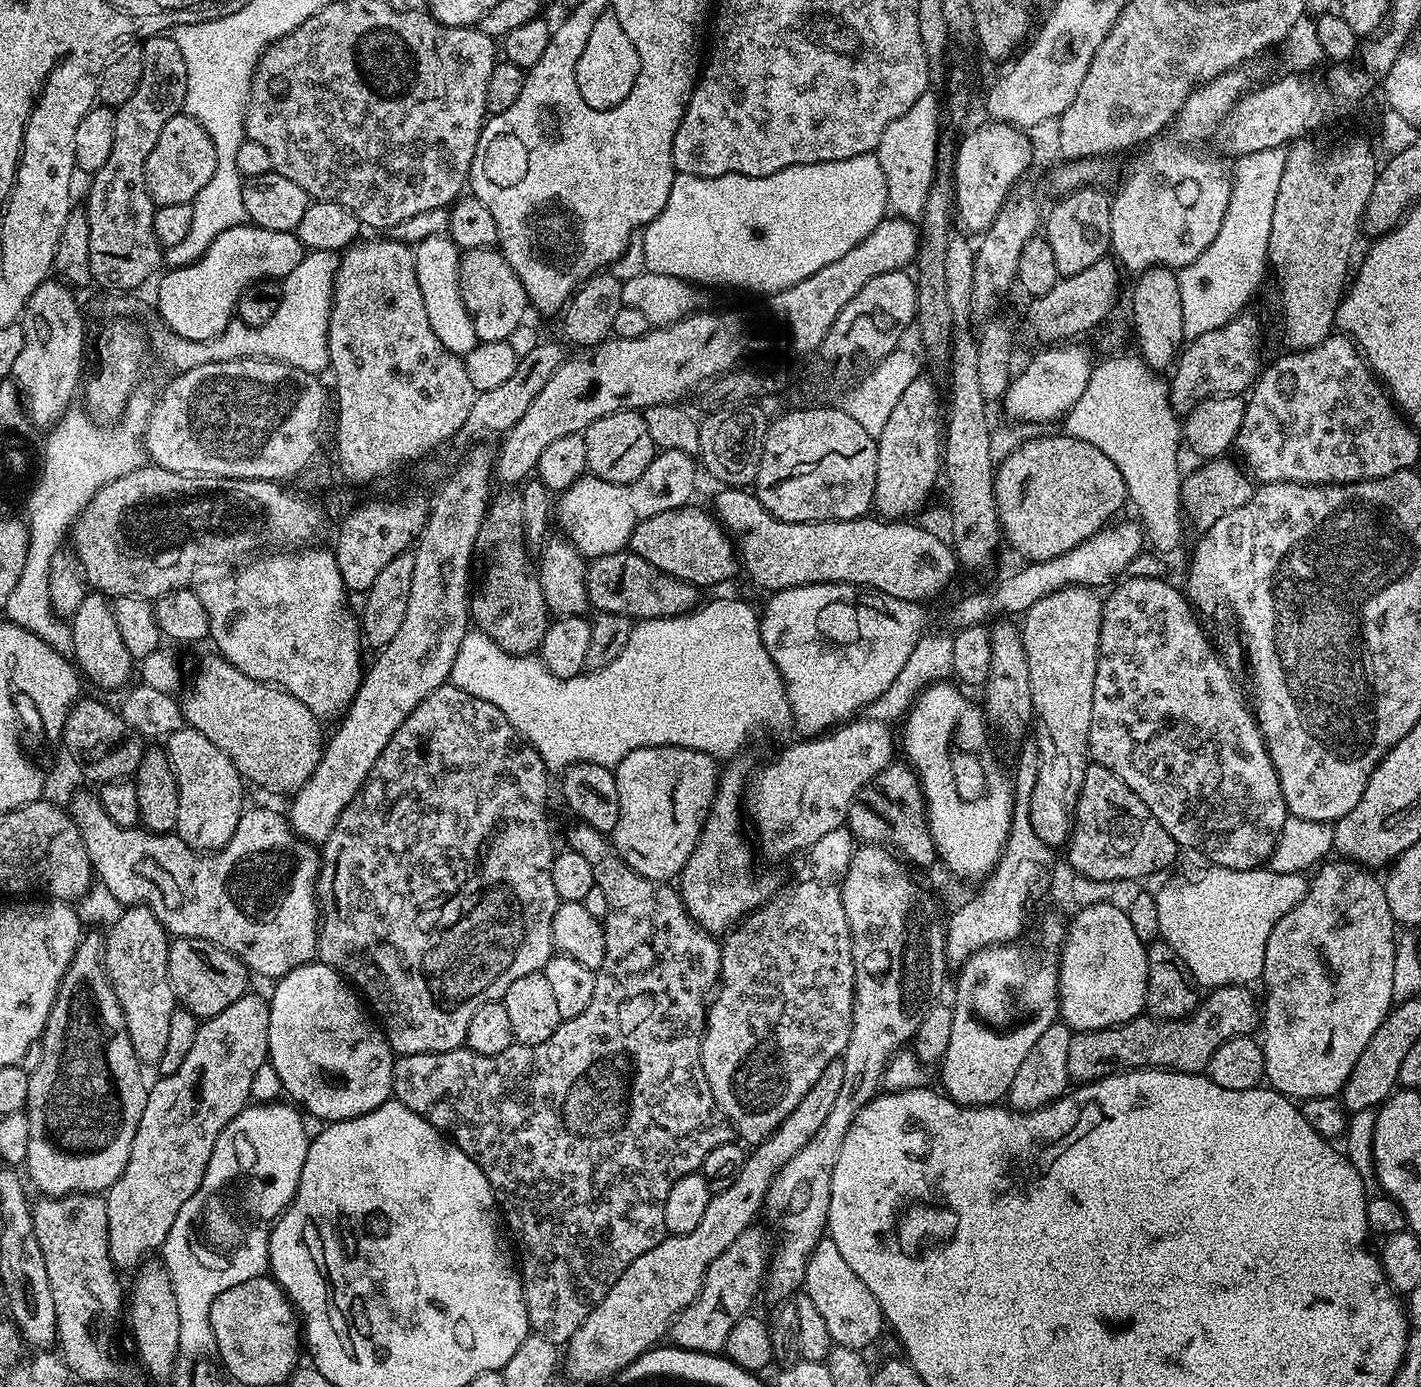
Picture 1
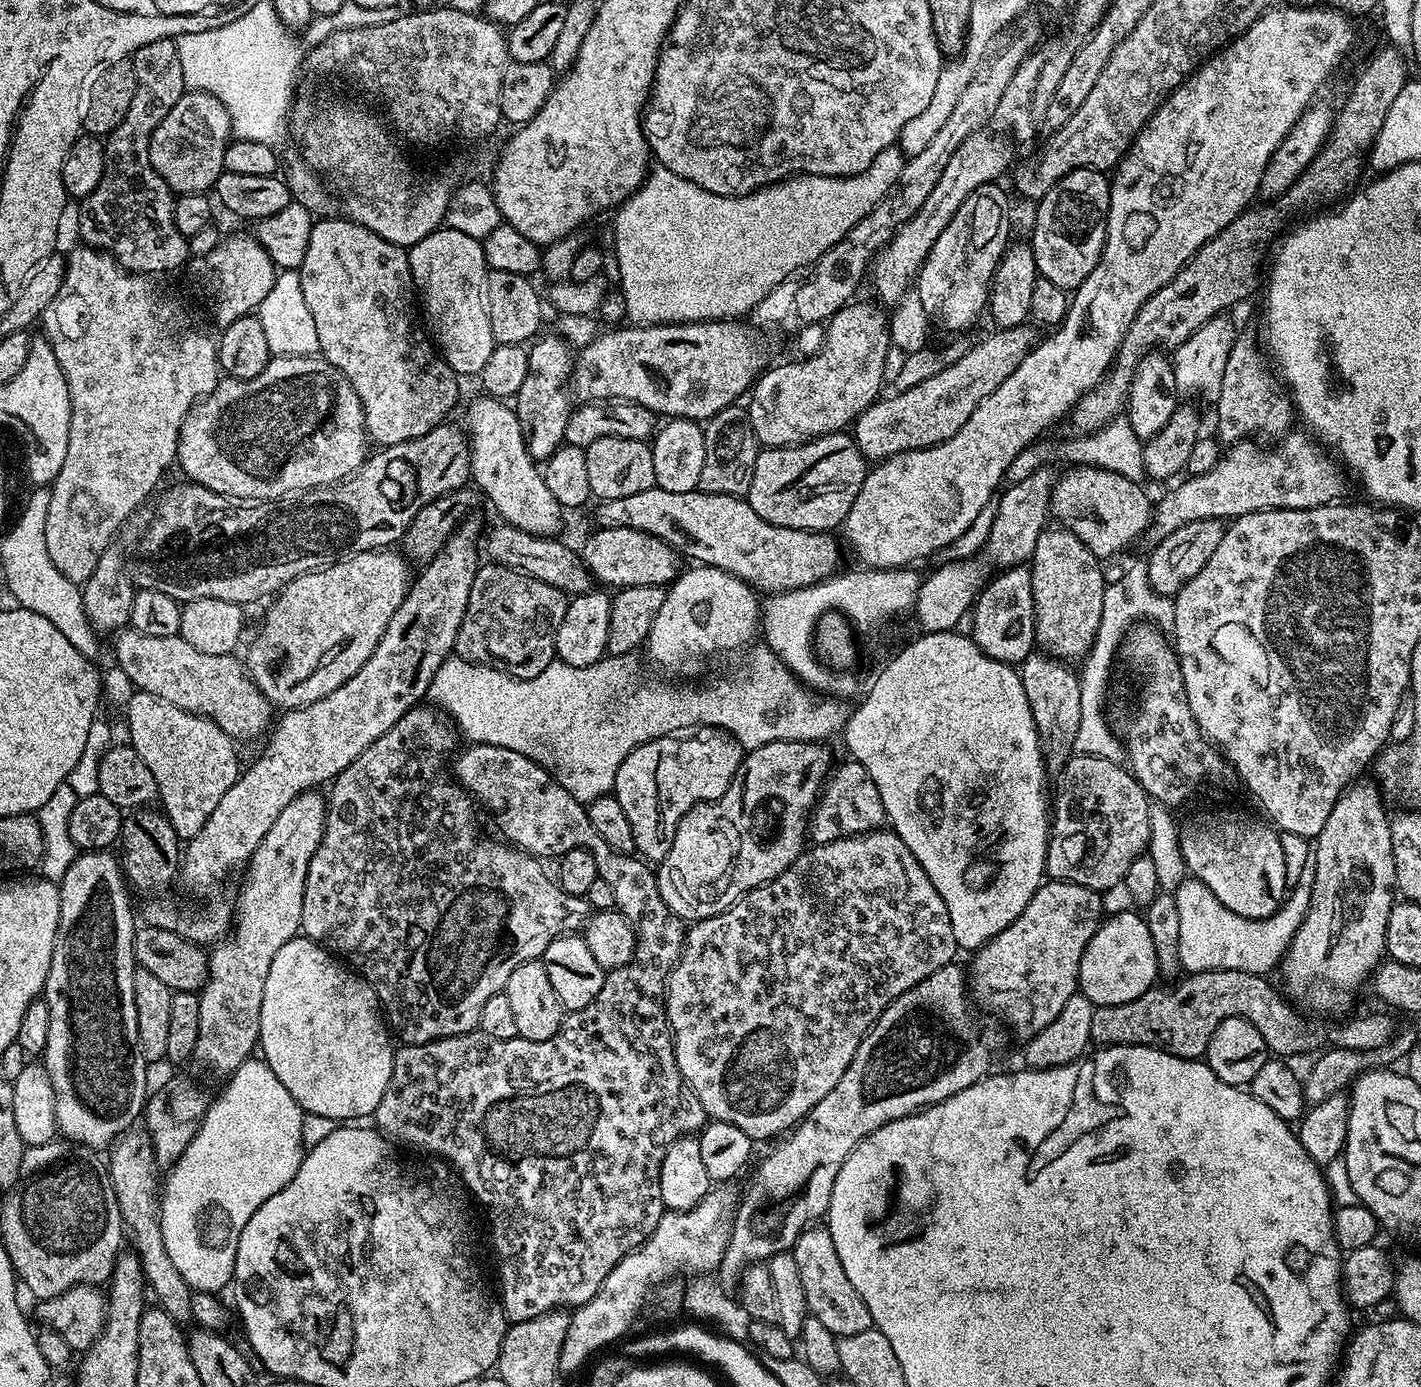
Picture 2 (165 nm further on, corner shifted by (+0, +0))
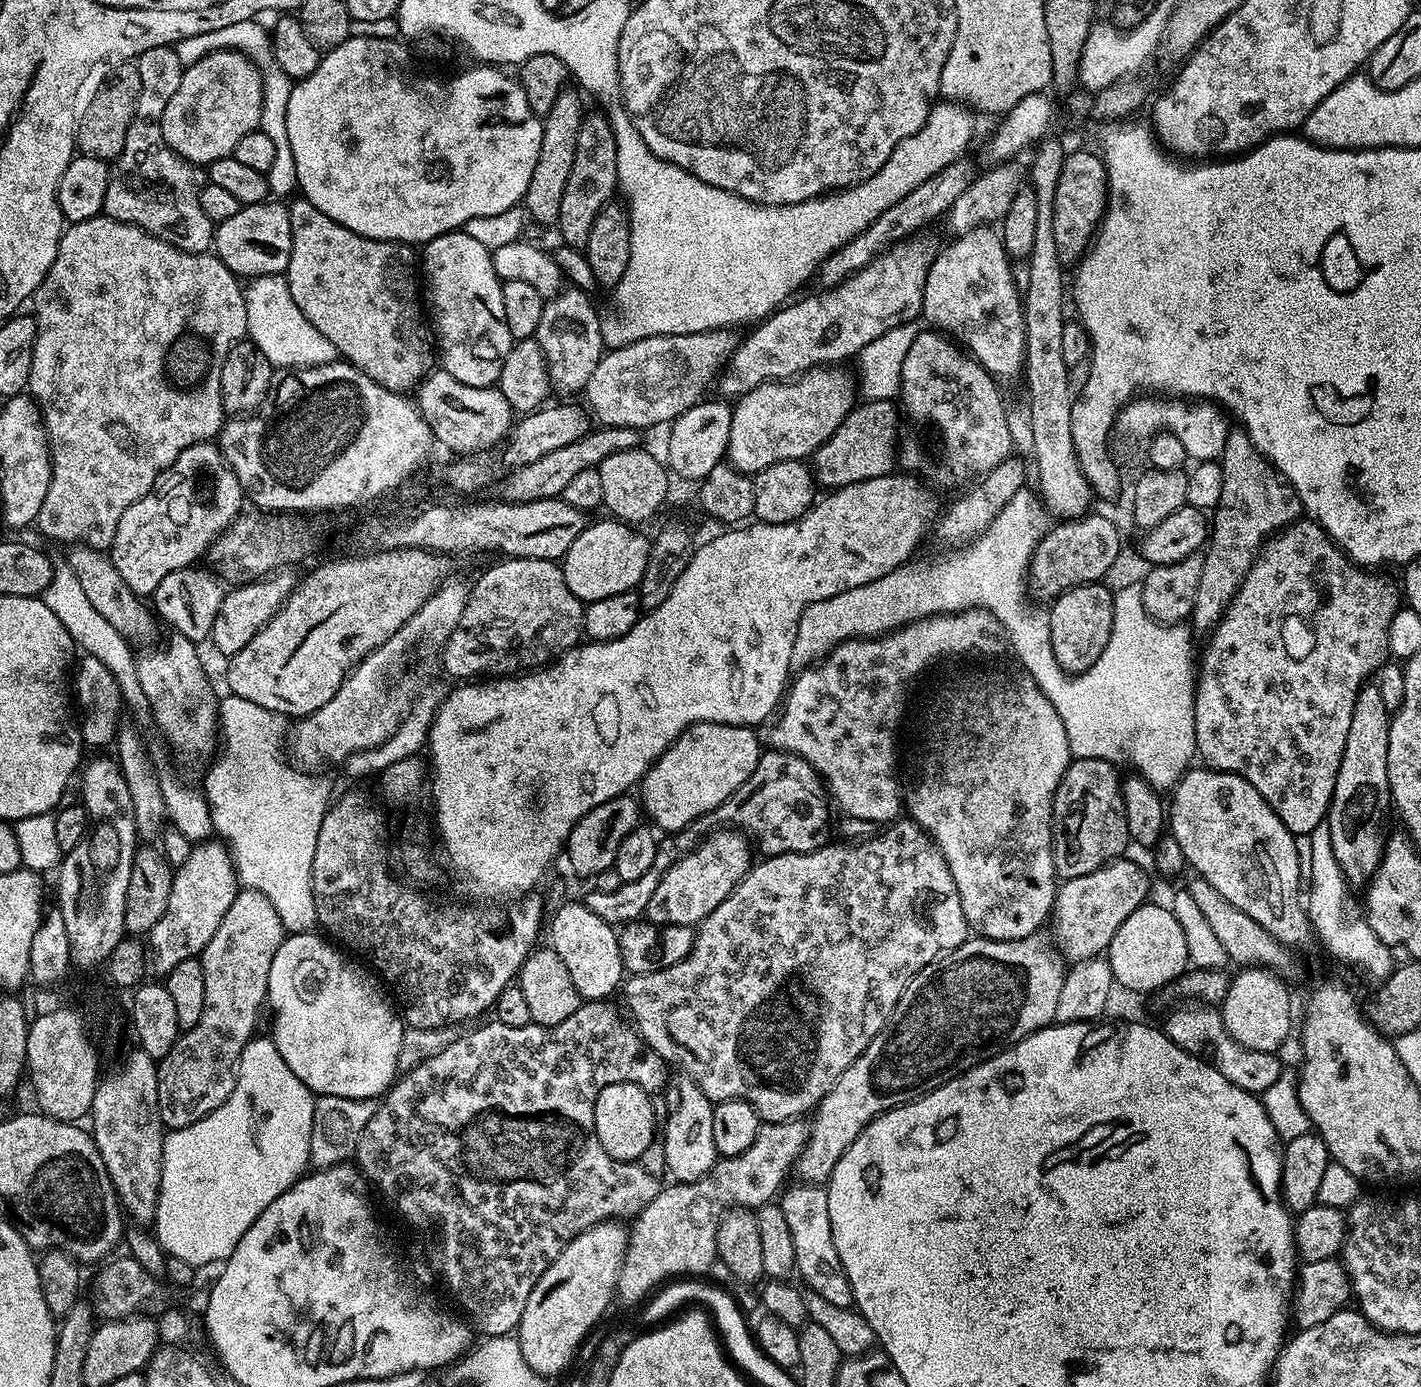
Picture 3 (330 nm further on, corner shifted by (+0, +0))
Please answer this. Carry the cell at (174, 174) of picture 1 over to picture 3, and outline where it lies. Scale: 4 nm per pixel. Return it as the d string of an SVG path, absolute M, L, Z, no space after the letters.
M231 50L208 52L206 58L198 58L198 62L185 67L182 82L178 82L174 98L170 98L170 103L162 113L162 138L166 138L170 150L177 152L183 160L189 160L192 165L213 164L216 160L231 156L238 141L259 129L263 97L264 77L261 69L247 56Z

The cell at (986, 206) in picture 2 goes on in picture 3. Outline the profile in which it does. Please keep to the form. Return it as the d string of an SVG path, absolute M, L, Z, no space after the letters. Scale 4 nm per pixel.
M983 226L970 229L969 232L957 235L953 239L953 244L948 244L944 249L936 252L936 261L930 266L928 277L926 278L926 290L924 291L924 307L922 309L923 319L928 319L933 329L947 334L953 341L959 342L967 351L981 364L988 373L1001 381L1008 380L1011 376L1019 377L1024 367L1024 309L1022 307L1021 289L1016 289L1016 280L1012 277L1012 268L1008 251L1004 248L1004 242L1000 238L1000 233L995 227Z

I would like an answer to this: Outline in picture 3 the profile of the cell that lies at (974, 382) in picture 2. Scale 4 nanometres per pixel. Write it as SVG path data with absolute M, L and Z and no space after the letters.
M892 400L857 403L848 417L830 434L828 441L811 457L810 468L821 489L845 488L854 482L887 476L898 460L898 408Z

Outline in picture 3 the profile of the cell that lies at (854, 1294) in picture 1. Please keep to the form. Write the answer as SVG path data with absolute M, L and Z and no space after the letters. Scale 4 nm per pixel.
M796 1182L796 1185L785 1187L779 1193L778 1203L790 1229L790 1239L794 1241L794 1258L796 1272L808 1285L807 1291L826 1298L834 1306L852 1308L852 1287L850 1278L838 1258L838 1249L834 1247L834 1234L830 1226L830 1202L827 1187L807 1182Z

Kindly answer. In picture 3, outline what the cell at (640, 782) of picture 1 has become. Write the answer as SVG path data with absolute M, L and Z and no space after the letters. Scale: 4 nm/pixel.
M694 724L685 728L680 737L648 767L647 774L638 785L638 799L647 819L649 816L653 820L651 823L661 833L675 834L699 816L713 812L718 805L726 803L734 790L738 790L738 786L750 778L754 766L758 766L762 740L752 732L755 731L751 727L739 724Z

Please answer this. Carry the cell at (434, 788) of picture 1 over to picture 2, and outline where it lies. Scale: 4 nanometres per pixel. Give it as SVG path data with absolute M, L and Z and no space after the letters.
M417 706L402 714L402 718L398 718L398 722L394 722L394 726L390 726L382 738L358 754L358 758L354 758L354 762L350 762L350 766L346 766L346 770L342 770L331 781L332 797L329 795L326 800L328 817L324 823L322 842L314 858L310 858L300 923L303 935L327 948L375 988L376 996L383 1002L382 1012L387 1023L397 1037L401 1036L404 1044L425 1044L431 1040L441 1040L444 1036L463 1036L465 1032L473 1031L479 1025L483 1004L494 998L494 994L503 992L510 974L514 974L522 962L541 959L550 942L565 934L575 933L590 915L590 905L585 897L566 894L553 873L551 876L537 857L499 839L483 840L476 836L477 805L468 789L450 775L449 765L448 768L444 765L444 732L454 728L453 721L439 707L424 707Z

